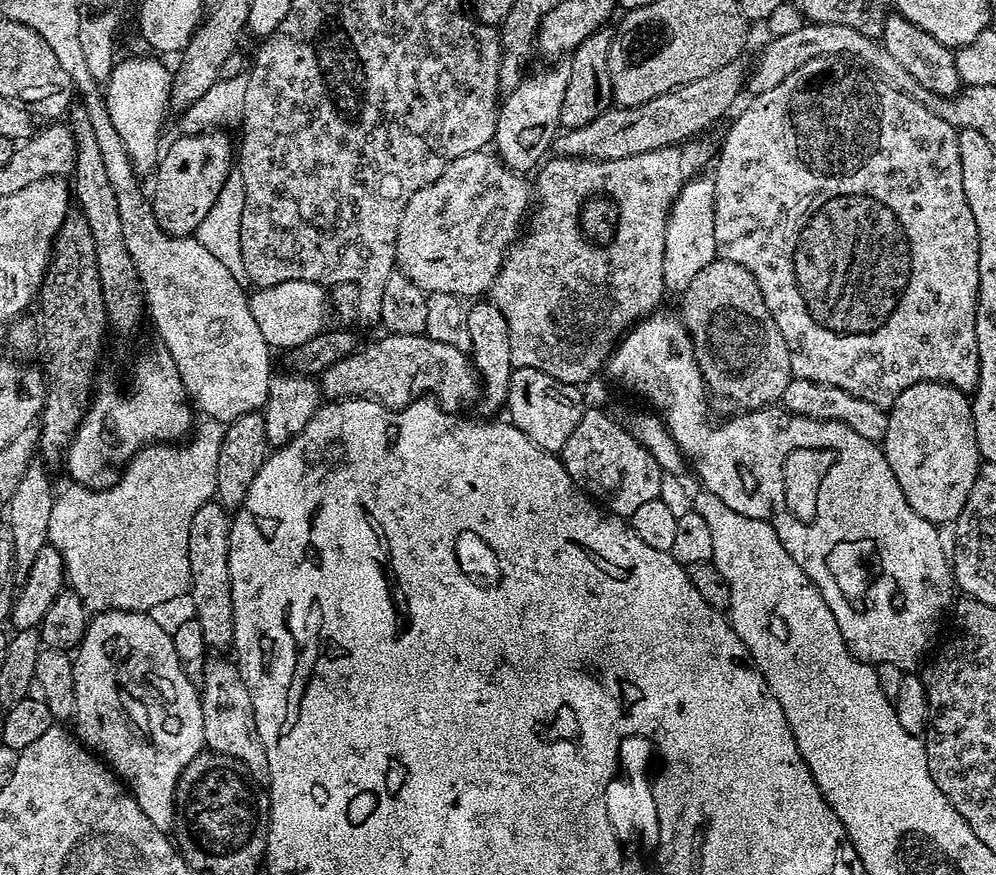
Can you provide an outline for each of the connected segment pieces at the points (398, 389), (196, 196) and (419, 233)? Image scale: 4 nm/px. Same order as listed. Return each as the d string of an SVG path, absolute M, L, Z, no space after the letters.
M384 334L381 340L358 347L325 369L322 392L328 398L371 398L395 409L417 403L427 397L427 392L433 392L447 412L460 414L482 396L479 371L468 355L463 348L434 342L434 338L423 334Z
M202 130L206 132L196 132L193 136L180 136L172 145L163 149L158 161L158 167L154 173L156 179L156 193L150 196L152 214L156 221L160 223L164 231L171 236L192 236L196 228L210 214L222 186L229 183L231 174L234 172L234 144L223 136L220 130Z
M488 150L462 154L437 180L422 186L406 202L402 222L396 239L396 262L399 271L405 272L425 293L453 292L455 296L469 298L479 292L487 293L494 278L504 265L508 249L516 243L529 215L528 203L533 203L534 192L523 175L513 172L499 155Z

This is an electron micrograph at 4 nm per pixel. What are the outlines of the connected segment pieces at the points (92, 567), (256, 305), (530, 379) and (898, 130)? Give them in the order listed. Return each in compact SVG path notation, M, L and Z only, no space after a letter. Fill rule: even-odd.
M217 417L203 418L191 433L189 444L173 446L168 442L157 442L141 448L109 488L93 490L87 486L71 486L53 499L48 543L60 549L67 583L71 591L80 595L89 613L106 612L115 607L128 612L148 612L189 591L192 583L188 553L190 526L194 514L215 497L218 455L227 428Z
M291 280L281 284L271 284L268 288L260 288L251 293L250 303L254 322L258 322L258 330L266 338L269 346L276 350L285 350L310 341L326 328L324 319L330 316L330 296L325 285L315 280Z
M513 367L506 401L507 419L515 428L522 430L530 442L542 450L559 454L566 446L566 438L574 434L574 426L582 422L582 414L586 411L584 396L580 392L583 392L581 385L550 378L550 374L537 368Z
M823 56L823 57L822 57L822 58L810 58L810 62L806 62L806 66L798 66L798 70L794 70L794 74L790 74L790 78L785 78L785 79L784 79L784 81L782 81L782 82L778 82L778 86L774 86L774 90L766 90L766 94L762 94L762 95L761 95L761 96L753 96L753 97L751 97L751 99L749 99L749 100L748 100L748 101L747 101L747 102L748 102L748 103L749 103L749 104L748 104L748 105L746 105L746 106L745 106L745 108L744 108L744 109L742 109L742 110L741 110L741 112L740 112L740 117L738 117L738 118L737 118L737 120L736 120L736 121L734 121L734 122L733 122L733 124L732 124L732 126L731 126L731 127L730 127L730 128L729 128L729 130L728 130L728 134L727 134L727 135L726 135L726 136L725 136L725 138L724 138L724 145L722 145L722 146L721 146L721 148L718 148L718 155L717 155L717 156L716 156L716 157L715 157L715 160L714 160L714 168L715 168L715 164L716 164L716 173L714 173L714 179L715 179L715 181L716 181L716 197L715 197L715 198L714 198L714 242L715 242L715 243L716 243L716 255L717 255L717 257L719 257L719 259L721 259L721 260L729 260L729 261L730 261L730 262L738 262L738 263L739 263L739 264L741 264L741 265L742 265L742 266L746 266L746 270L750 270L750 274L754 274L754 278L755 278L755 279L756 279L756 281L757 281L757 282L758 282L758 286L759 286L759 287L760 287L760 289L761 289L761 290L762 290L762 294L763 294L763 295L764 295L764 301L765 301L765 302L766 302L766 306L767 306L767 307L768 307L768 309L769 309L769 310L770 310L770 314L771 314L771 315L772 315L772 317L773 317L773 318L774 318L774 322L778 322L778 330L782 330L782 338L786 338L786 342L787 342L787 343L788 343L788 348L789 348L789 349L790 349L790 351L792 351L792 353L791 353L791 354L790 354L790 366L791 366L791 367L792 367L792 374L793 374L793 377L796 377L796 378L803 378L803 379L806 379L806 380L813 380L813 381L814 381L814 382L818 382L818 383L819 383L819 384L829 384L829 385L830 385L830 386L838 386L838 387L839 387L839 388L841 388L841 389L842 389L842 390L846 390L846 391L847 391L847 392L849 392L849 393L850 393L850 394L854 394L854 395L855 395L855 396L857 396L857 397L858 397L858 398L866 398L866 402L874 402L874 406L878 406L878 407L879 407L879 408L882 408L882 409L885 409L885 410L888 410L888 409L891 409L891 407L892 407L892 405L893 405L893 404L895 404L895 403L896 403L896 399L897 399L897 398L898 398L898 397L900 397L900 395L901 395L901 394L902 394L902 390L906 390L906 389L907 389L907 388L909 388L909 387L910 387L910 386L914 386L914 385L915 385L915 384L917 384L917 383L918 383L918 382L926 382L926 381L927 381L927 380L939 380L939 381L940 381L940 383L942 383L942 384L953 384L953 385L954 385L954 386L955 386L955 388L959 388L959 389L960 389L960 391L961 391L961 392L963 392L963 393L965 393L965 394L972 394L972 393L975 393L975 391L976 391L976 388L977 388L977 386L978 386L978 385L979 385L979 384L980 384L980 354L979 354L979 352L978 352L978 334L977 334L977 333L976 333L976 306L977 306L977 304L979 304L979 302L980 302L980 239L979 239L979 238L978 238L978 222L974 222L974 210L970 210L970 202L968 202L968 201L967 201L967 200L966 200L966 190L965 190L965 189L964 189L964 186L963 186L963 184L962 184L962 162L961 162L961 161L960 161L960 151L959 151L959 150L958 150L958 142L959 142L959 141L960 141L960 138L959 138L959 135L958 135L958 132L957 132L957 129L956 129L956 128L955 128L955 127L954 127L954 125L952 125L952 124L951 124L951 123L950 123L950 122L946 122L946 121L945 121L945 120L944 120L944 119L942 119L942 117L940 117L940 116L939 116L939 115L938 115L938 114L934 114L934 113L933 113L933 112L932 112L932 111L931 111L931 110L930 110L930 109L928 109L928 108L927 108L927 107L926 107L926 105L924 105L924 104L923 104L923 103L922 103L922 102L918 102L918 101L917 101L917 100L915 100L915 99L914 99L914 98L913 98L913 97L912 97L912 95L910 95L910 94L909 94L909 93L907 93L907 92L901 92L901 91L900 91L900 89L898 89L898 88L896 88L896 87L894 87L894 86L893 86L893 84L889 84L889 83L888 83L888 81L887 81L887 80L885 80L885 79L883 79L883 78L881 78L881 77L880 77L880 76L879 76L879 75L876 75L876 74L873 74L873 73L872 73L872 72L871 72L871 71L869 71L869 69L868 69L868 68L867 68L867 67L864 67L864 66L861 66L861 65L860 65L860 64L859 64L859 63L856 63L856 62L853 62L853 61L852 61L852 60L851 60L851 59L848 59L848 58L845 58L845 57L842 57L842 56Z

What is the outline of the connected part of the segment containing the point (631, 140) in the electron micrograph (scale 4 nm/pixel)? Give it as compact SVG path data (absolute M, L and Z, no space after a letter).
M743 63L727 64L706 78L686 82L650 102L638 106L609 106L594 122L586 126L561 131L554 141L554 148L561 156L578 156L593 160L613 160L634 154L665 148L671 144L682 144L704 134L715 120L728 112L728 107L739 98L746 84L746 68Z

